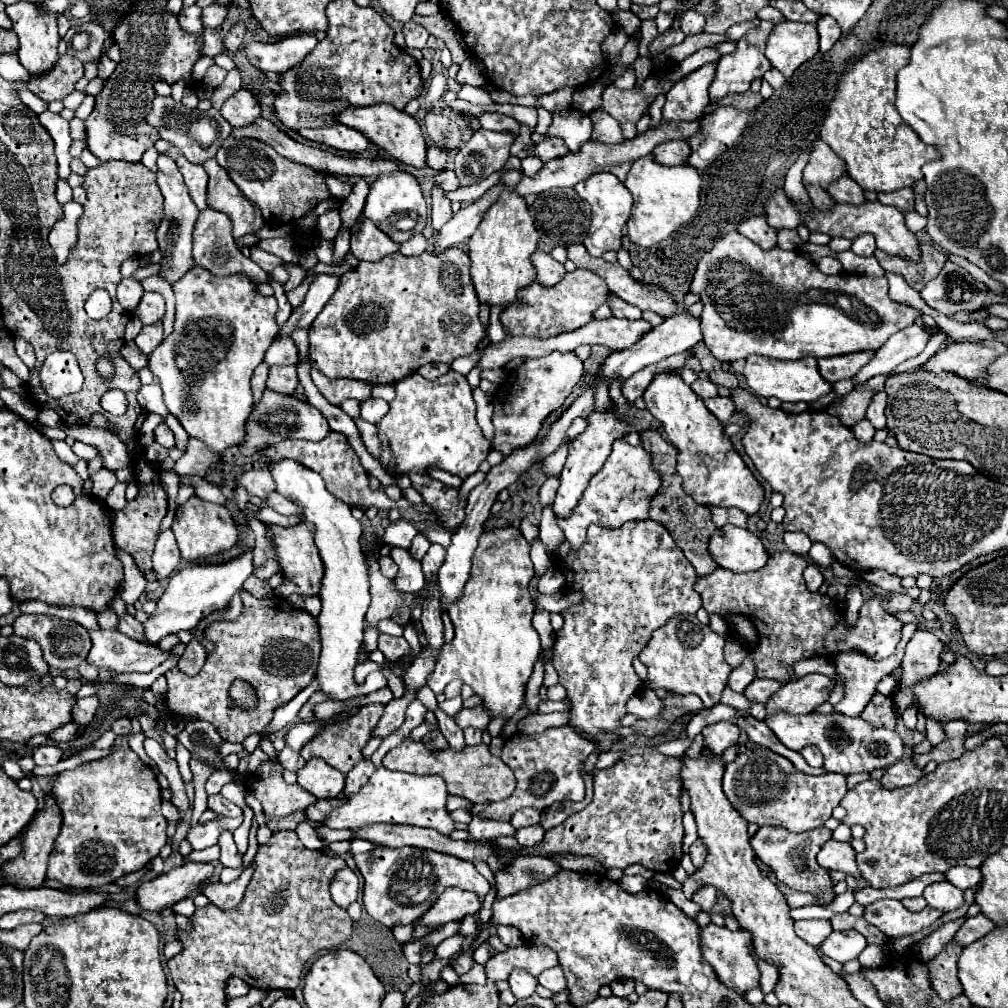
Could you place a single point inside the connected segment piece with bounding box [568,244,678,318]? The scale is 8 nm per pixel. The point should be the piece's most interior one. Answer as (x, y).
(655, 297)

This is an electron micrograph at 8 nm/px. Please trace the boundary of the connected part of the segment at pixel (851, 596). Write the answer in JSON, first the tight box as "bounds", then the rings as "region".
{"bounds":[844,584,864,624],"region":[[[854,584],[854,586],[848,586],[848,592],[846,592],[844,598],[846,598],[846,604],[848,604],[846,620],[848,620],[848,624],[854,624],[856,618],[858,618],[858,610],[860,610],[860,606],[862,606],[862,602],[864,602],[860,588],[858,588],[856,584]]]}

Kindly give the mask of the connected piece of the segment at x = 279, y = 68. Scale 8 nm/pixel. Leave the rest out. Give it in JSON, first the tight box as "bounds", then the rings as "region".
{"bounds":[244,34,318,74],"region":[[[296,34],[278,42],[246,42],[244,52],[252,66],[264,72],[282,74],[304,60],[318,44],[314,34]]]}

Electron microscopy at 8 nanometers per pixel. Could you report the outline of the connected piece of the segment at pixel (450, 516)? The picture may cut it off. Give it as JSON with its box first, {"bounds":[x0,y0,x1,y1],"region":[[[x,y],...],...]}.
{"bounds":[410,474,466,530],"region":[[[410,474],[410,480],[412,488],[416,488],[422,494],[424,504],[428,504],[434,510],[438,524],[446,530],[456,530],[466,516],[466,500],[460,498],[460,490],[446,486],[430,478],[428,474]]]}

